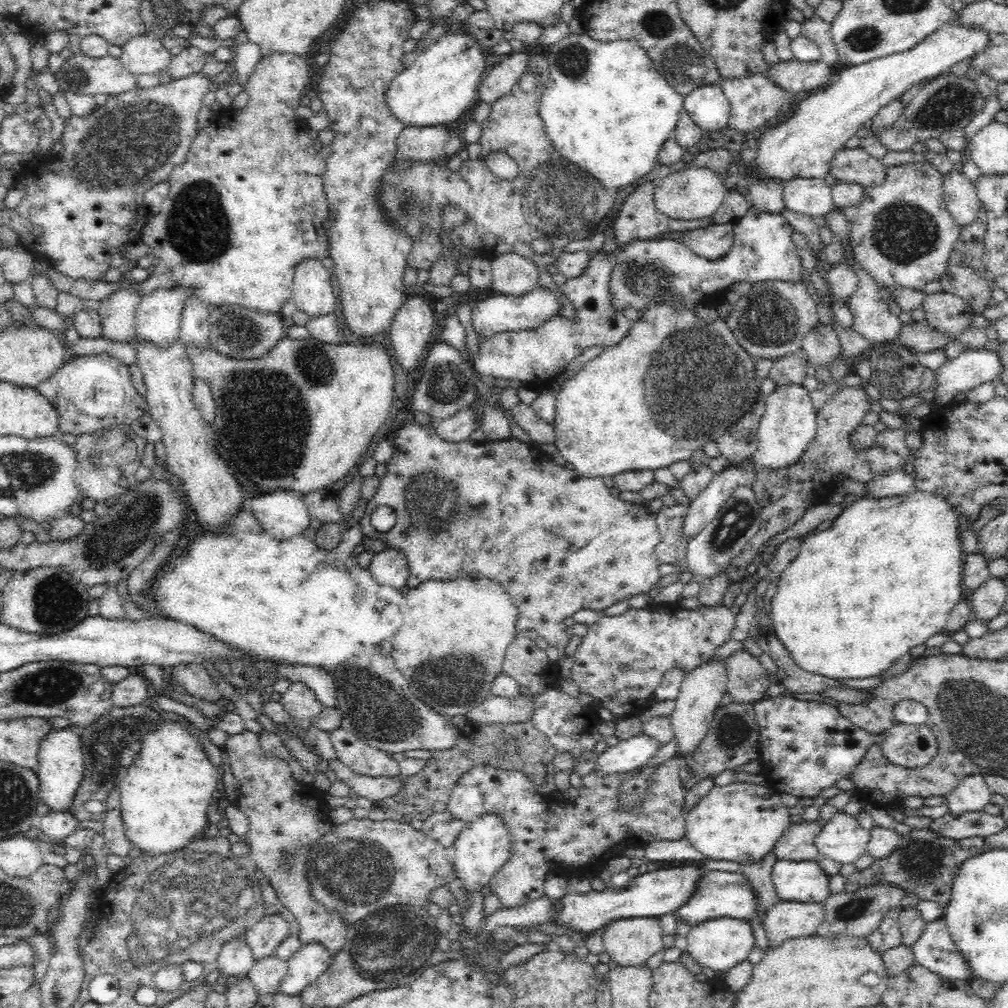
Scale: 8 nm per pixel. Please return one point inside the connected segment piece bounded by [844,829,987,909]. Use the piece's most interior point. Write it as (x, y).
(924, 864)

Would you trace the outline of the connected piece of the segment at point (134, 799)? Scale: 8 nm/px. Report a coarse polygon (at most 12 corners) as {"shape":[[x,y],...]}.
{"shape":[[172,720],[139,738],[119,785],[135,852],[210,825],[222,773]]}

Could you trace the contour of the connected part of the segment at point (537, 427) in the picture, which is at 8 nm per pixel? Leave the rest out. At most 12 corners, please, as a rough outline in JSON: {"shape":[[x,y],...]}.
{"shape":[[531,405],[510,408],[513,420],[538,445],[555,442],[553,424]]}

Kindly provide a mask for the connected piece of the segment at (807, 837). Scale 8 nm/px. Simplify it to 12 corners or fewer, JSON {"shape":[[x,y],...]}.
{"shape":[[816,821],[791,824],[773,846],[777,860],[816,861]]}

